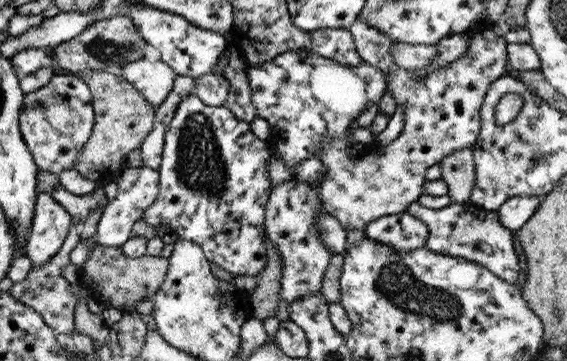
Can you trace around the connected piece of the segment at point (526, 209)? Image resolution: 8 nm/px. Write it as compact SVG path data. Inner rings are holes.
M512 196L495 211L500 224L511 231L517 231L530 216L534 215L540 196Z

